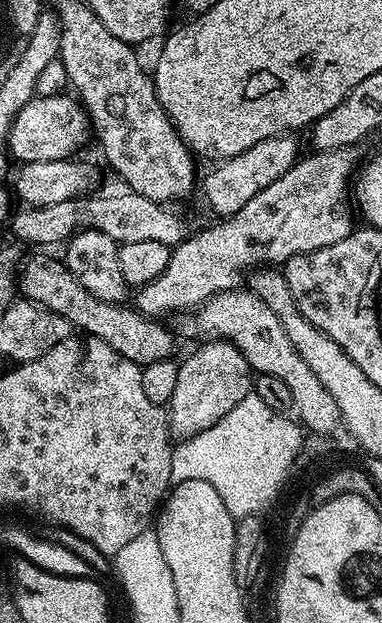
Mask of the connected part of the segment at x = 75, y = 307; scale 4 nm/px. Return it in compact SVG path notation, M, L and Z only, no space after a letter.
M57 274L57 290L49 286L49 294L45 294L45 304L48 310L54 310L59 316L69 319L78 331L84 332L88 337L103 340L103 344L111 344L119 356L127 356L139 367L153 364L155 360L167 360L173 358L173 334L161 327L158 321L145 317L135 308L127 308L128 305L115 302L104 302L91 296L87 288L83 288L68 274Z

